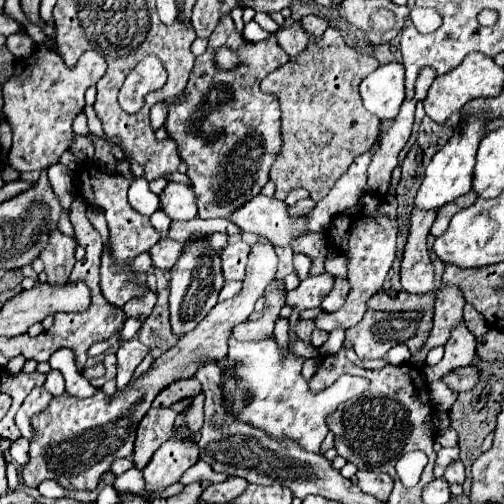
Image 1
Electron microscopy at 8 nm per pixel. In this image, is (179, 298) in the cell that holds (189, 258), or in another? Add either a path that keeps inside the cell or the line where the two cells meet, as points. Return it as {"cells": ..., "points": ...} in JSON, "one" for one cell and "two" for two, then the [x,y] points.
{"cells":"one","points":[[179,275]]}

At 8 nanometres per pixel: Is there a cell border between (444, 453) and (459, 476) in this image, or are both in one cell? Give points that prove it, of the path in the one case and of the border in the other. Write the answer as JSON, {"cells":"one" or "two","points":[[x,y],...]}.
{"cells":"two","points":[[443,478],[446,469],[449,467],[449,464],[459,459]]}

